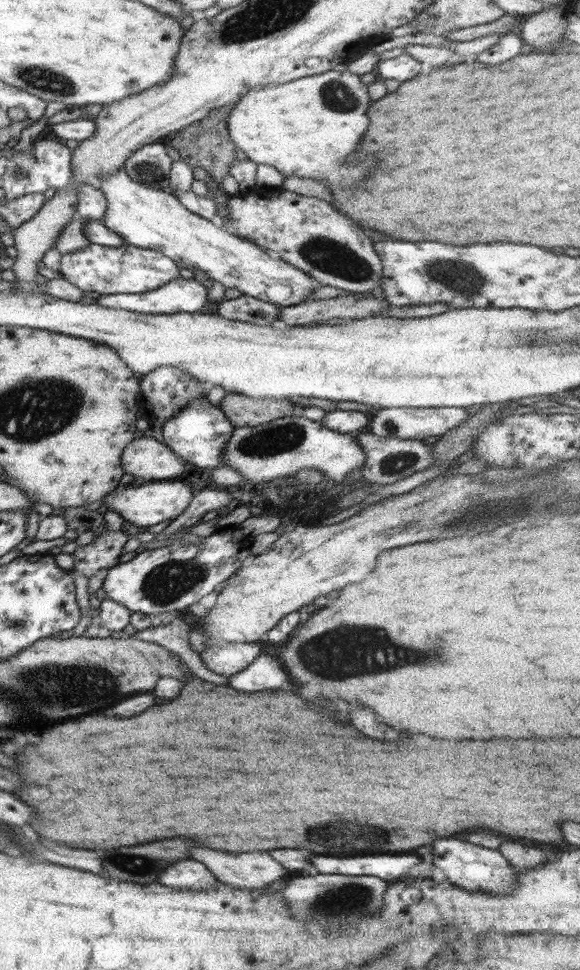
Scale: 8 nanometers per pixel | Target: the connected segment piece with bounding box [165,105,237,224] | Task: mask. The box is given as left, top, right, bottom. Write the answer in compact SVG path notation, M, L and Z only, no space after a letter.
M224 106L220 109L212 110L202 120L193 122L188 127L174 132L174 138L167 139L166 144L180 152L182 160L192 168L202 168L214 182L218 182L218 189L209 189L207 194L216 204L218 204L218 214L220 214L220 224L226 218L230 218L230 213L226 209L226 202L232 198L221 186L226 175L229 174L231 163L236 159L237 146L232 142L227 129L227 118L234 106Z

